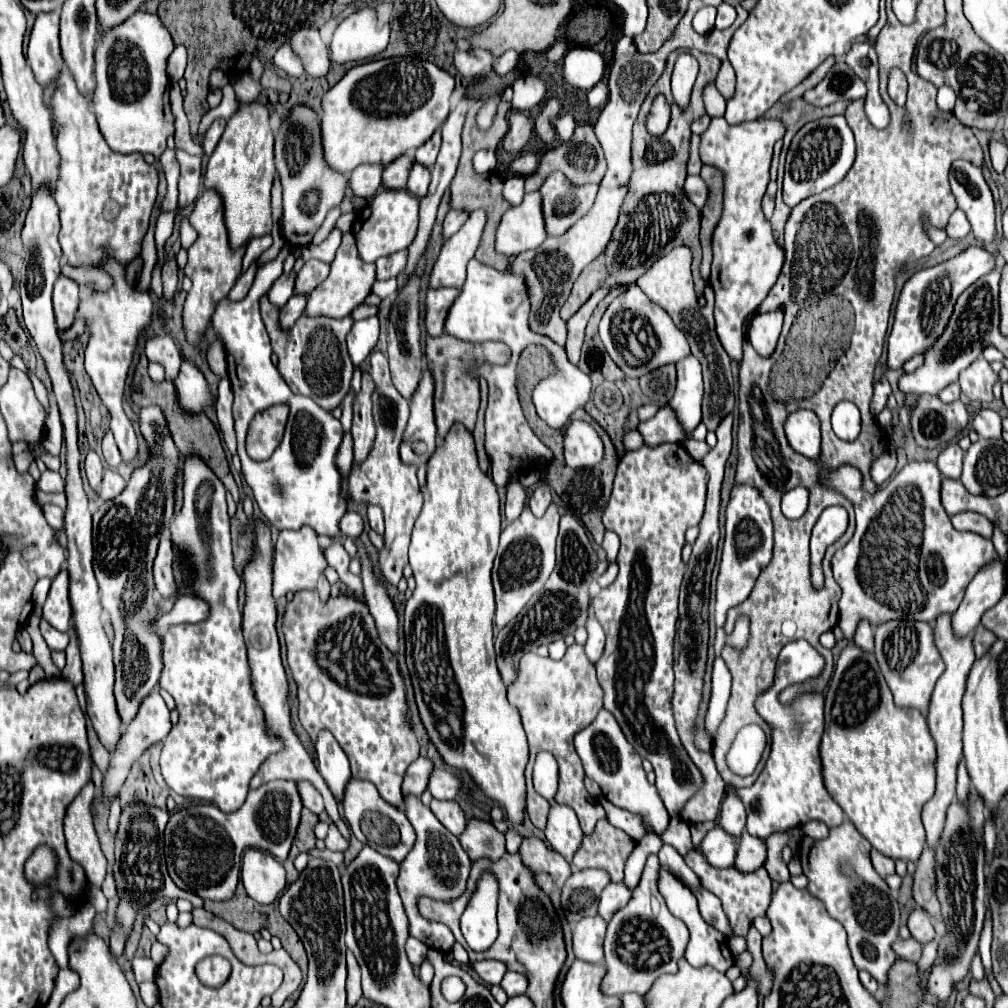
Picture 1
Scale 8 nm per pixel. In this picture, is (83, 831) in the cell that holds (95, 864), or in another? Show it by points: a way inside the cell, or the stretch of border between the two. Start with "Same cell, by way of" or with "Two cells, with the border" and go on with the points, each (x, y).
Same cell, by way of (84, 848)

